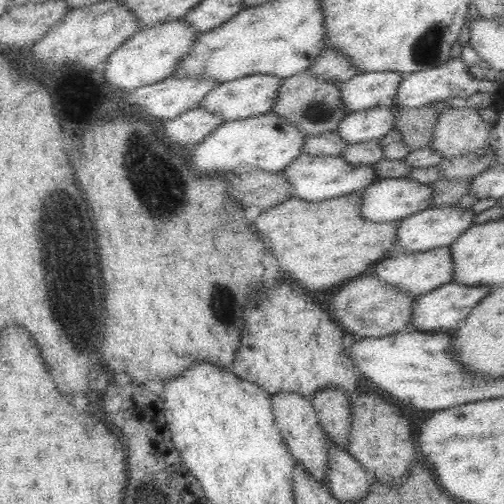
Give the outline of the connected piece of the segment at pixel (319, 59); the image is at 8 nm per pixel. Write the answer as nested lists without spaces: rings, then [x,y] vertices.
[[[326,48],[319,55],[316,55],[312,64],[305,70],[318,80],[342,83],[360,73],[341,52],[333,48]]]

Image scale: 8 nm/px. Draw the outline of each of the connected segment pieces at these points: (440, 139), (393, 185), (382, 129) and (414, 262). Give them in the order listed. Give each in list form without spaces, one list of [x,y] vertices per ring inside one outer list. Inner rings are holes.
[[[445,106],[437,114],[428,146],[442,159],[478,154],[486,148],[490,131],[472,108]]]
[[[405,178],[374,180],[360,192],[362,220],[397,222],[429,207],[431,188]]]
[[[377,107],[348,113],[335,129],[344,144],[358,144],[382,138],[392,128],[392,113],[388,107]]]
[[[446,246],[428,252],[402,253],[397,257],[381,259],[373,264],[369,273],[377,276],[386,284],[407,292],[409,296],[419,297],[443,284],[450,283],[453,273],[452,265],[452,253],[450,253],[450,247]]]

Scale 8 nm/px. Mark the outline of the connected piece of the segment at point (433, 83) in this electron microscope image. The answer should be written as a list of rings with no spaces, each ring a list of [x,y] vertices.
[[[453,58],[448,59],[444,64],[436,68],[430,68],[420,72],[407,73],[402,75],[402,80],[398,83],[396,91],[396,102],[399,108],[416,109],[427,106],[429,103],[436,100],[444,100],[449,97],[462,96],[462,98],[469,98],[474,92],[489,92],[495,94],[497,89],[501,87],[497,80],[478,80],[474,79],[468,71],[462,59]]]

